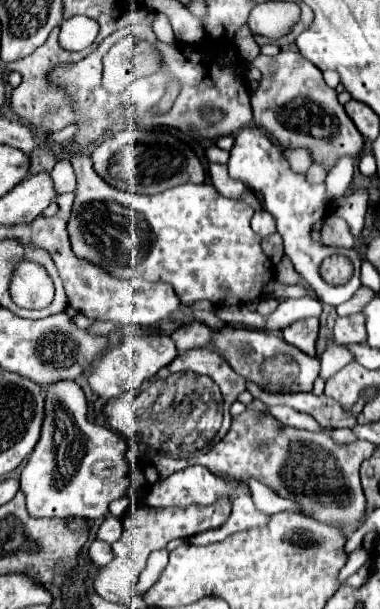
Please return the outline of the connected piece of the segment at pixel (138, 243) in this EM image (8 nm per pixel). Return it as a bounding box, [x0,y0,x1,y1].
[59,142,273,306]

